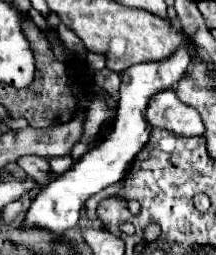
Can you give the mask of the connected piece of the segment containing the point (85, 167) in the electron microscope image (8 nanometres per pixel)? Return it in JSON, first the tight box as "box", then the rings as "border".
{"box":[23,48,191,236],"border":[[[181,48],[179,52],[175,52],[175,56],[163,60],[161,64],[135,64],[127,72],[123,72],[121,88],[119,88],[119,110],[117,110],[115,126],[113,126],[109,138],[105,138],[95,150],[89,150],[87,154],[83,154],[73,164],[71,170],[63,172],[63,176],[57,176],[55,180],[51,180],[51,184],[47,184],[43,190],[39,190],[37,198],[31,202],[31,206],[25,214],[23,226],[43,228],[43,230],[51,232],[53,236],[63,236],[69,228],[77,228],[79,212],[85,206],[87,198],[93,196],[95,192],[119,182],[127,174],[131,162],[141,152],[141,148],[149,142],[151,126],[149,126],[147,118],[143,118],[141,114],[145,114],[151,96],[155,96],[163,90],[175,88],[175,84],[185,76],[189,62],[191,62],[191,58],[189,58],[187,50]]]}

